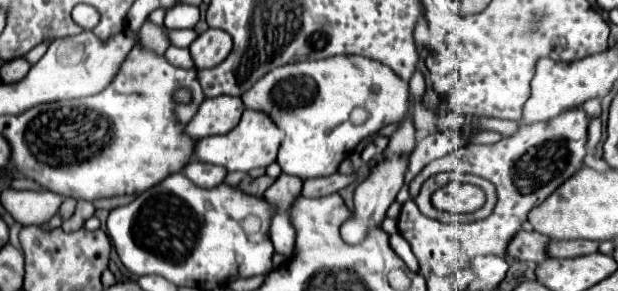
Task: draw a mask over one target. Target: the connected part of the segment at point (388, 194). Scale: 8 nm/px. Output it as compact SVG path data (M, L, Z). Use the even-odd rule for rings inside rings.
M397 157L397 159L387 159L381 165L375 165L375 169L369 173L369 177L365 181L361 181L355 189L355 209L353 215L341 225L341 237L349 243L349 245L357 245L361 243L369 229L377 229L381 225L381 221L385 219L385 213L389 209L389 205L395 201L395 195L399 193L401 185L403 185L403 175L405 175L405 167L407 167L407 157Z

